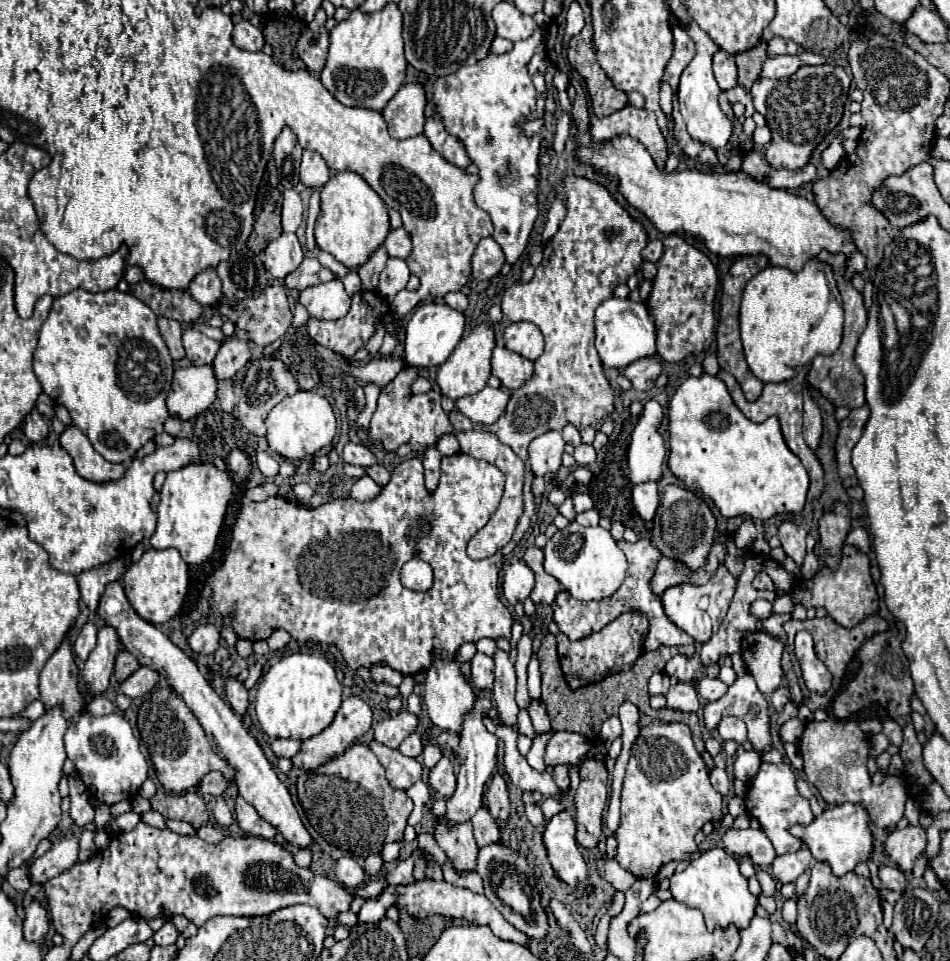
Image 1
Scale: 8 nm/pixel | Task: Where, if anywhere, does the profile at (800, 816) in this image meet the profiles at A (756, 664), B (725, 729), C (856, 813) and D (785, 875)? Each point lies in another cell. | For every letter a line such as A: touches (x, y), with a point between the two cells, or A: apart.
A: apart
B: apart
C: touches (800, 824)
D: touches (790, 852)

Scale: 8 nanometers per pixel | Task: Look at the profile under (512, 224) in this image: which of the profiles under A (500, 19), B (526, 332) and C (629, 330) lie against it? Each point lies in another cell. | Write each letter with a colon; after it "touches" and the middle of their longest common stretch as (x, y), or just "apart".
A: touches (528, 37)
B: apart
C: apart

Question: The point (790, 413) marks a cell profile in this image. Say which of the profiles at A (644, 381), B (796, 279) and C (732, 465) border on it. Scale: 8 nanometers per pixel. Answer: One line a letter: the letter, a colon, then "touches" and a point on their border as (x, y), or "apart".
A: apart
B: touches (783, 380)
C: touches (780, 428)

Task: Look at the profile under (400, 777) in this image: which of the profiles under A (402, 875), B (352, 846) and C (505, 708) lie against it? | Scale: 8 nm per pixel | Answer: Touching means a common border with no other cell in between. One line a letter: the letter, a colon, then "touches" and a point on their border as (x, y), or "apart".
A: apart
B: touches (384, 770)
C: apart

